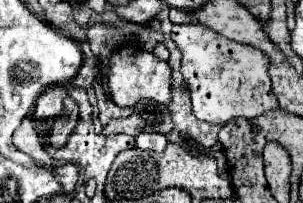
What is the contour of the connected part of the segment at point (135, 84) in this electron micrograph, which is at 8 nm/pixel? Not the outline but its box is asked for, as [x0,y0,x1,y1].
[108,47,172,107]

